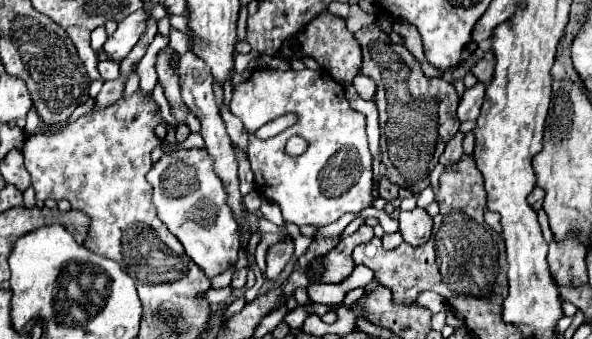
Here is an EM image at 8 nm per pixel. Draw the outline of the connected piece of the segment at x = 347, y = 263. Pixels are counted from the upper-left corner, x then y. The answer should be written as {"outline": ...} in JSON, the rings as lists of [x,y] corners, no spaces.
{"outline":[[[368,224],[360,226],[352,236],[346,236],[334,250],[330,250],[322,258],[314,258],[308,268],[308,280],[310,282],[322,282],[322,284],[340,284],[346,280],[354,270],[352,250],[358,244],[366,244],[374,238],[374,232]]]}

